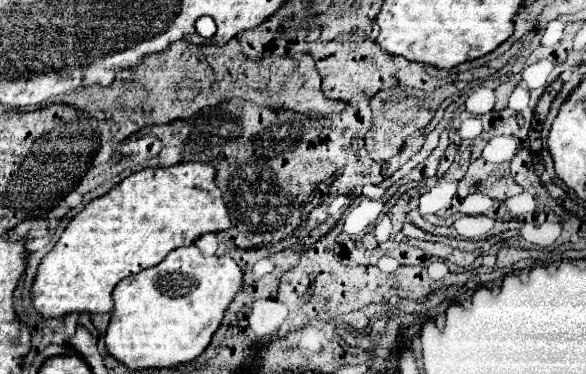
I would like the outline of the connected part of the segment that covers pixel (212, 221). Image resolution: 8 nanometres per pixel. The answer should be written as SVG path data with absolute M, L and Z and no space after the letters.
M177 163L171 167L147 167L131 173L105 195L89 201L69 225L63 229L55 247L41 259L37 275L31 285L31 301L35 311L49 317L63 317L67 313L109 313L113 309L113 287L147 267L161 263L173 249L191 245L199 235L209 231L223 231L229 227L227 207L217 189L215 169L209 163Z

